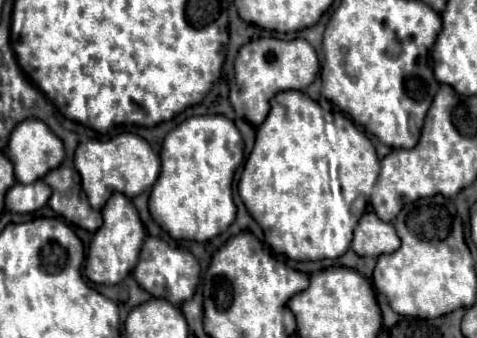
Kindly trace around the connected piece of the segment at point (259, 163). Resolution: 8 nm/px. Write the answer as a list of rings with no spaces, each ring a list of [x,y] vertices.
[[[279,91],[271,99],[271,111],[269,111],[269,115],[265,119],[265,125],[257,127],[255,147],[247,157],[245,167],[241,171],[241,179],[239,179],[239,195],[241,195],[247,211],[251,213],[251,217],[261,225],[261,229],[265,233],[265,243],[271,245],[271,249],[275,253],[285,255],[285,257],[295,259],[295,261],[321,261],[321,259],[337,259],[337,257],[341,257],[351,245],[353,231],[355,231],[359,219],[365,213],[373,211],[371,205],[369,205],[369,197],[371,197],[373,185],[375,185],[377,175],[379,175],[379,159],[375,155],[373,143],[367,139],[367,135],[363,131],[359,131],[343,114],[338,112],[335,119],[324,119],[323,114],[324,110],[311,97],[307,97],[305,93],[301,93],[301,91]]]

